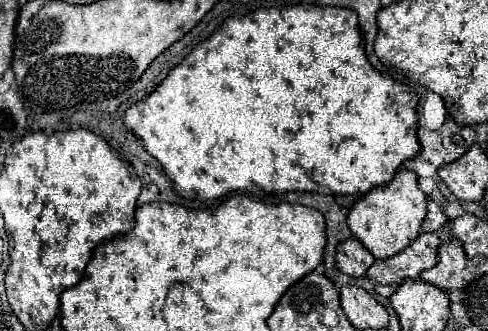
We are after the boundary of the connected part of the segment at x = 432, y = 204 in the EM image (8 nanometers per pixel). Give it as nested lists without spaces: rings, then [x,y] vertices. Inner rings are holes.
[[[428,200],[428,214],[426,214],[424,222],[422,222],[422,230],[424,232],[436,232],[446,222],[448,222],[448,216],[440,208],[440,204],[436,200]]]

